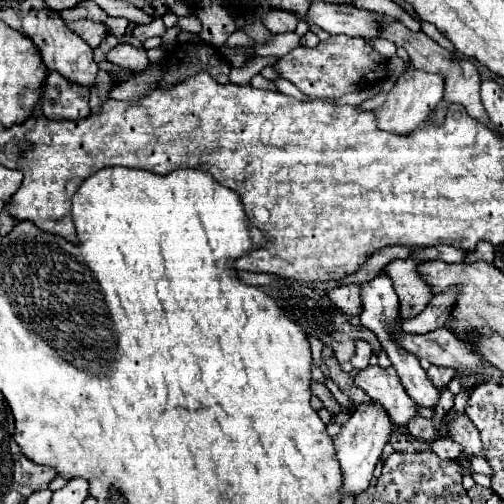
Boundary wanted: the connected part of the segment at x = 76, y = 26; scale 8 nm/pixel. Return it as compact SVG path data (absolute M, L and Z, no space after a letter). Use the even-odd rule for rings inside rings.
M80 19L80 21L66 21L66 27L82 37L92 49L96 49L108 35L108 29L100 21L90 21L90 19Z

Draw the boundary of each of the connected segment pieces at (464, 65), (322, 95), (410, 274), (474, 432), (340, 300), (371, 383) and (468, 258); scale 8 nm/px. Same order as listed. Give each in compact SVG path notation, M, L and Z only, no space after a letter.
M384 21L382 27L380 27L380 37L396 43L398 47L404 47L410 55L410 61L422 69L422 71L438 71L446 77L446 93L444 93L444 101L446 103L462 103L466 107L466 111L472 115L472 117L478 117L478 121L486 121L486 125L490 125L494 129L494 125L488 121L486 117L486 111L484 111L484 105L480 101L480 75L478 75L478 69L474 67L474 63L470 59L460 59L456 57L454 53L446 51L444 47L440 47L434 39L430 39L426 33L418 31L410 31L404 23L400 21Z
M330 35L330 39L320 41L314 49L296 47L288 55L280 57L274 65L270 65L282 79L292 81L304 95L318 99L338 99L346 93L358 91L368 83L370 71L376 71L376 81L386 77L386 63L380 53L376 53L364 39L346 37L346 35Z
M410 257L404 261L392 261L384 269L390 275L400 299L400 315L408 317L406 311L410 311L410 317L418 315L430 303L432 287L418 271L416 259Z
M460 417L452 425L446 423L446 419L444 419L444 427L448 431L448 437L452 437L462 447L464 455L488 459L486 451L482 447L482 441L480 441L480 433L478 433L478 429L472 425L472 421L468 417Z
M350 285L350 287L334 287L328 291L328 297L332 299L334 305L338 305L338 309L342 309L342 313L358 317L362 313L362 301L360 301L360 293L358 293L358 285Z
M370 365L364 371L358 371L358 387L364 389L372 401L384 407L394 425L406 427L410 419L418 417L414 401L408 397L392 367L386 371Z
M486 241L478 243L478 247L474 251L468 251L464 255L466 263L474 263L474 261L484 261L484 263L492 263L494 261L494 247Z

